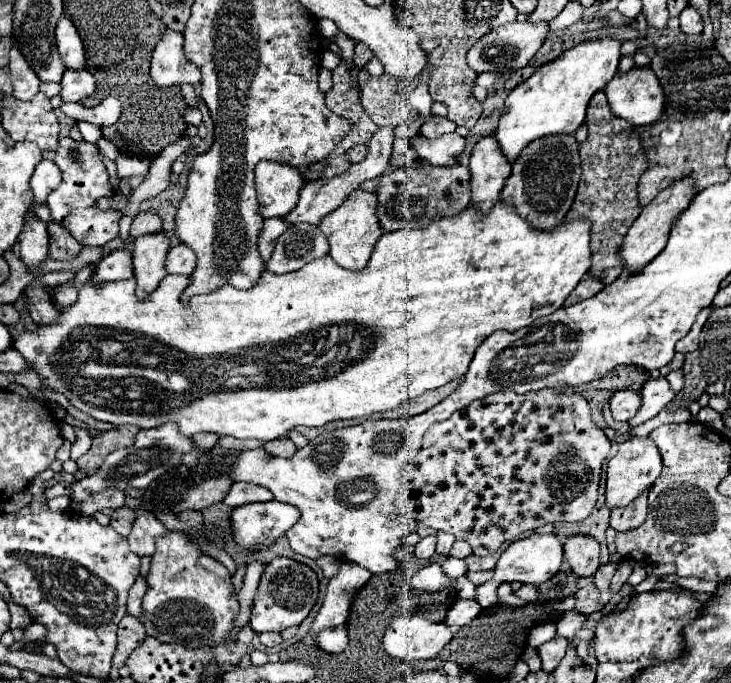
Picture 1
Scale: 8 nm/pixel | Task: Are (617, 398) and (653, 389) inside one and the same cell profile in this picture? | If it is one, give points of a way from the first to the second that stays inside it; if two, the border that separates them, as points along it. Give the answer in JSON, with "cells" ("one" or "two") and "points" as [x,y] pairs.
{"cells":"two","points":[[628,421],[630,421],[634,417],[634,414],[637,414],[638,408],[641,406],[641,398],[640,393],[638,391]]}

